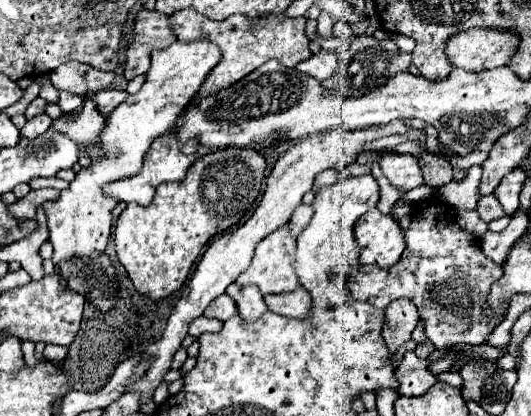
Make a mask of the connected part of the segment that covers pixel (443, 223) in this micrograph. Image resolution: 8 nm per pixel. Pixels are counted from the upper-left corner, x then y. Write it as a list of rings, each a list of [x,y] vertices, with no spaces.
[[[445,204],[419,206],[415,220],[405,232],[407,248],[401,260],[391,268],[359,266],[357,274],[347,280],[347,288],[353,296],[381,310],[395,298],[411,298],[425,320],[425,334],[435,348],[451,348],[457,344],[477,346],[495,330],[491,324],[491,308],[487,308],[487,292],[503,276],[503,268],[483,256],[475,236],[447,222],[449,212]]]

